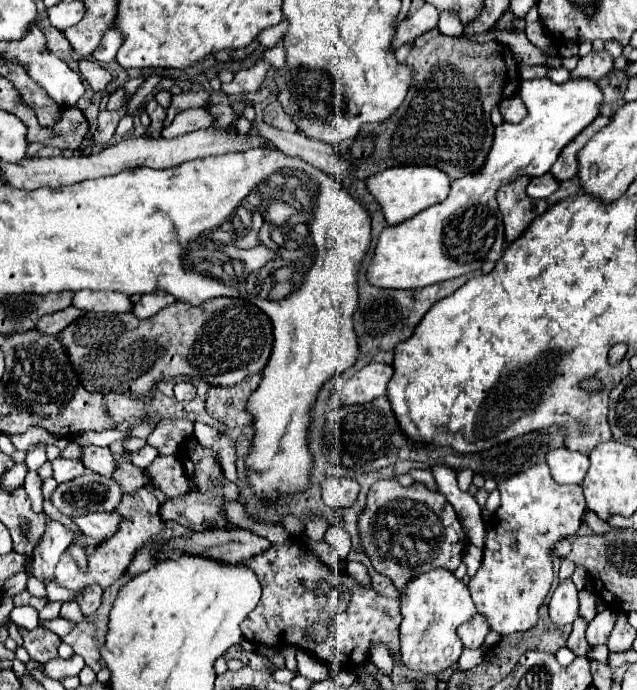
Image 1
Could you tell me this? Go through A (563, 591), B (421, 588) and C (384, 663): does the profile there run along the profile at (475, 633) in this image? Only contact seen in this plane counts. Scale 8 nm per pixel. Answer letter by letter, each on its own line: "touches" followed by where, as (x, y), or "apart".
A: apart
B: touches (458, 627)
C: apart

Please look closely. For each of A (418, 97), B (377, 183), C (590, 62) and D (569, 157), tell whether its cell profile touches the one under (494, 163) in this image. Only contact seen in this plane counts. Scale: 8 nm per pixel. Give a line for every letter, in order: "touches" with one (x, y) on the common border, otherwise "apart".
A: touches (482, 161)
B: touches (425, 208)
C: touches (584, 78)
D: touches (570, 141)

